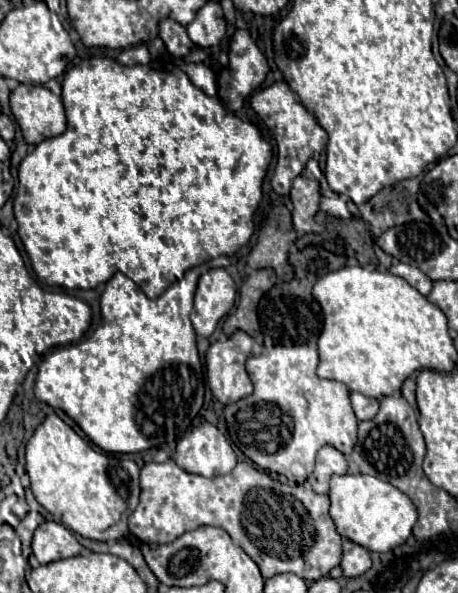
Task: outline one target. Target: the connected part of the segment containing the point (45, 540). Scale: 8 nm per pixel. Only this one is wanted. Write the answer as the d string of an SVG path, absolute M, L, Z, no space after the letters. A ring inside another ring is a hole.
M45 521L35 529L33 543L31 543L33 555L41 565L47 565L57 559L75 557L83 547L79 541L71 535L69 529L55 521Z

